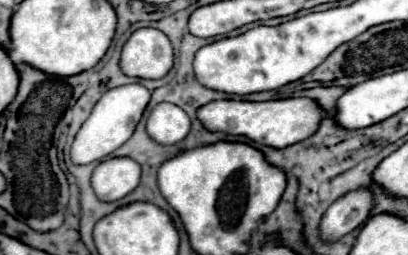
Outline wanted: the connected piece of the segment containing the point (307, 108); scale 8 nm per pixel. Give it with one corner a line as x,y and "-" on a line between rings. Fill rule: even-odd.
278,99
278,101
212,101
198,109
198,119
208,131
222,131
226,135
242,135
256,143
264,143
274,149
290,147
298,141
308,139
312,131
316,131
316,123
320,123
322,111
316,111
316,103
310,99

